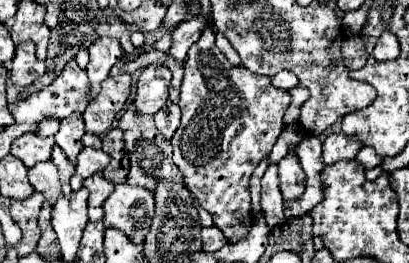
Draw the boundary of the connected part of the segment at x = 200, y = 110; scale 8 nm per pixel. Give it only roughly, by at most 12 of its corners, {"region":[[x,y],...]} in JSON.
{"region":[[213,24],[189,48],[171,138],[235,244],[289,92],[231,66]]}

